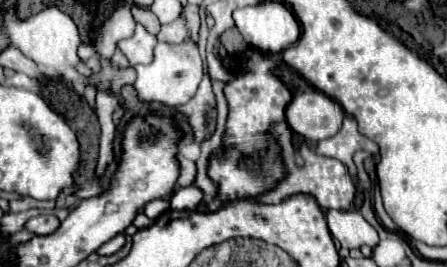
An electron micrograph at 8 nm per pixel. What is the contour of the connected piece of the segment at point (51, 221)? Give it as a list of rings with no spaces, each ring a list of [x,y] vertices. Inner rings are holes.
[[[42,214],[42,216],[32,218],[26,226],[28,226],[30,232],[34,232],[34,234],[38,234],[38,236],[48,236],[48,234],[52,234],[54,230],[58,230],[60,220],[58,220],[54,214]]]

